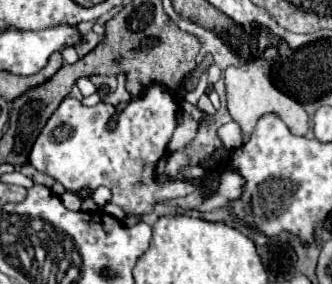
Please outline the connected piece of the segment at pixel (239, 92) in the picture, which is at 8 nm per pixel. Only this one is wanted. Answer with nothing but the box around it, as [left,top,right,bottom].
[224,47,308,143]

